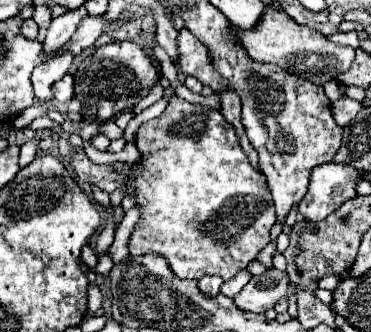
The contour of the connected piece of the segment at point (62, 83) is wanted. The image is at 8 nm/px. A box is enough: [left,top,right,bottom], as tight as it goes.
[52,74,74,102]

